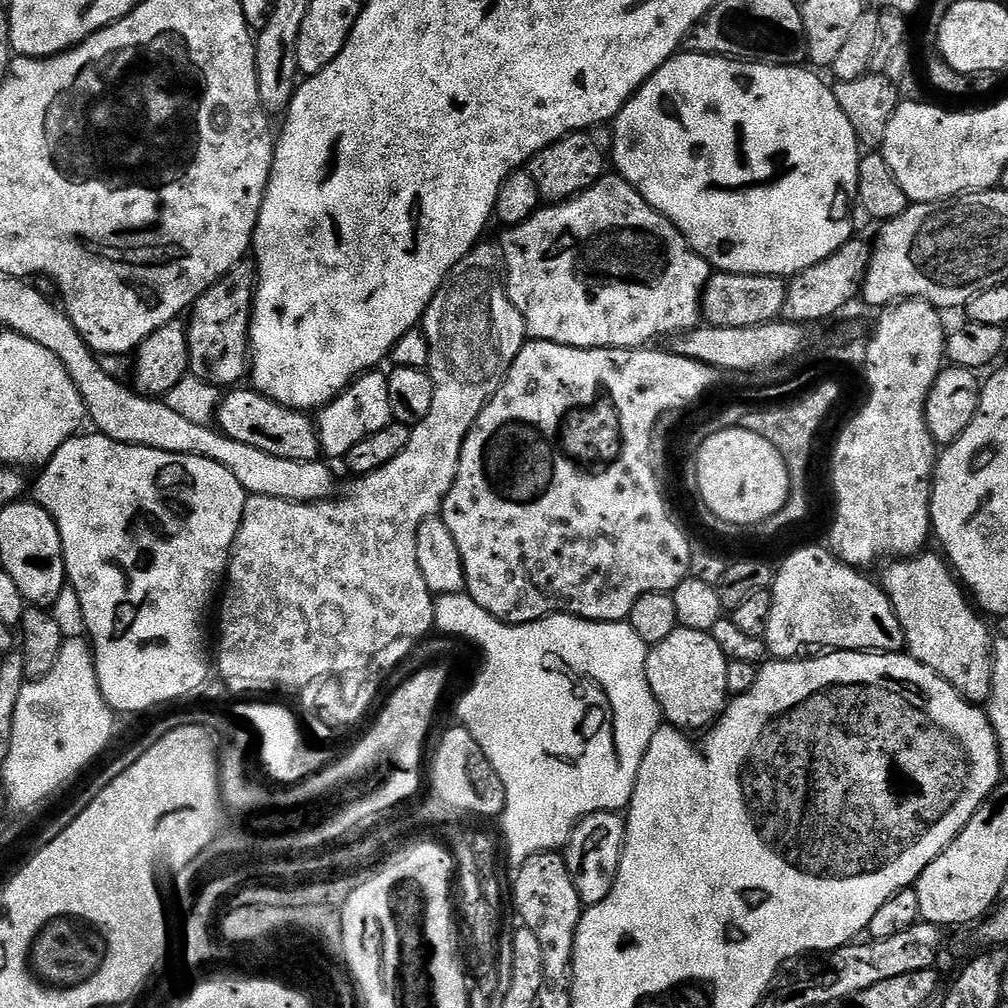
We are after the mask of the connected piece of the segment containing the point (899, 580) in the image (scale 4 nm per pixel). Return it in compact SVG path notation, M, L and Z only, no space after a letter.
M917 554L911 558L893 559L889 563L892 565L884 572L884 580L882 579L883 590L894 606L894 614L898 614L898 622L902 622L904 648L907 655L934 670L934 674L938 674L946 682L950 682L950 686L958 690L962 699L969 700L977 706L987 705L992 697L994 636L988 633L988 628L984 625L985 617L977 611L965 589L958 583L958 577L950 567L949 561L940 554L928 555Z

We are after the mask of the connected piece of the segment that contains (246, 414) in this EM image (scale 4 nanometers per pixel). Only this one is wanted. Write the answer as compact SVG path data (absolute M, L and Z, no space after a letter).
M240 386L229 391L221 399L214 420L219 431L234 438L234 442L254 446L257 450L266 450L266 454L274 454L274 458L290 458L290 462L321 459L320 439L315 419L307 411L287 408L286 405L279 404L251 387Z

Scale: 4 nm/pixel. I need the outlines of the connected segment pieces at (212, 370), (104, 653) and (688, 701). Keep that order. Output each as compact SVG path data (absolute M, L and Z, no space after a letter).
M251 259L240 260L214 286L210 286L190 309L186 320L188 329L188 370L202 382L210 382L221 390L239 385L240 380L250 372L250 329L252 326L252 309L256 303L256 265Z
M91 434L71 436L47 464L39 469L40 477L36 485L31 485L31 499L42 510L46 510L54 518L58 526L58 534L62 538L64 551L64 571L67 583L78 590L78 598L82 601L82 614L86 614L86 636L92 639L91 651L96 657L96 673L98 686L112 707L113 713L144 712L147 708L156 708L159 704L168 704L171 700L180 700L191 692L196 692L208 680L210 672L210 648L204 645L204 635L208 628L208 603L212 600L212 591L221 587L228 570L228 557L236 541L238 530L242 526L242 518L246 510L249 493L245 492L242 482L226 470L226 466L218 466L210 458L191 456L190 454L174 454L166 450L143 448L133 444L123 444L112 440L109 436Z
M679 627L670 638L651 645L646 658L646 682L650 682L661 717L685 734L700 734L711 728L730 699L726 686L728 662L711 632L702 630Z

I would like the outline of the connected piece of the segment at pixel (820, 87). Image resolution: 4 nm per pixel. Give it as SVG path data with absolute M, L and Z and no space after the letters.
M681 51L671 56L632 97L624 103L624 108L616 115L612 129L612 150L610 164L615 171L658 214L662 214L686 238L694 251L711 264L718 272L730 274L766 274L791 278L802 270L830 258L847 240L853 239L852 224L844 220L856 200L858 190L858 170L862 145L854 134L854 126L842 114L835 91L815 71L807 72L804 66L787 64L757 64L750 60L734 60L727 56L708 56L704 52Z

